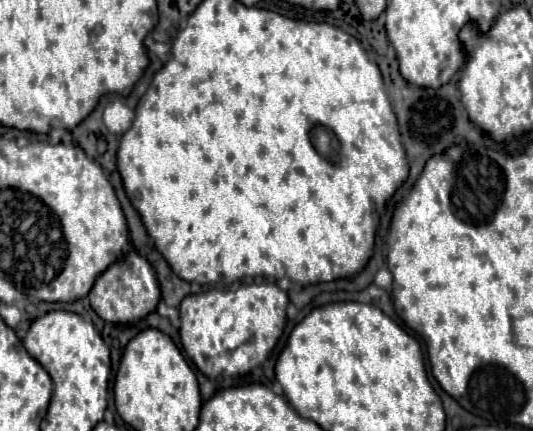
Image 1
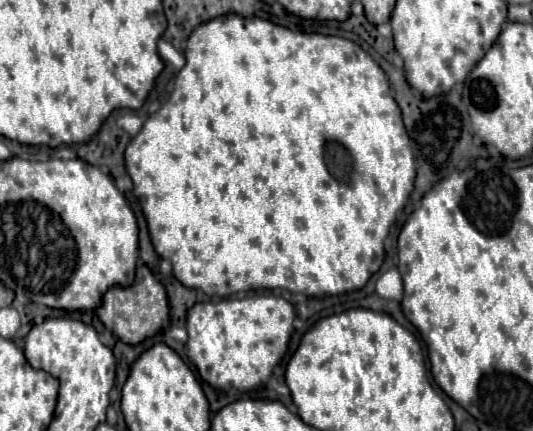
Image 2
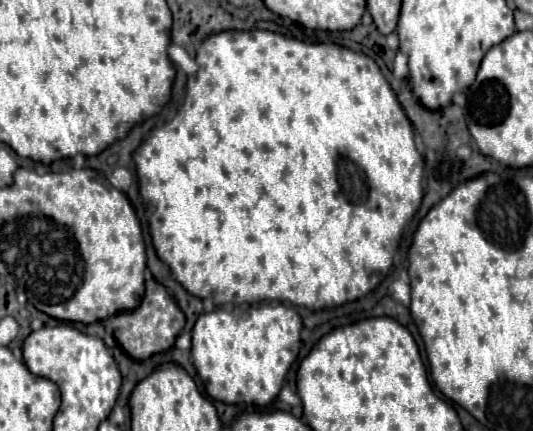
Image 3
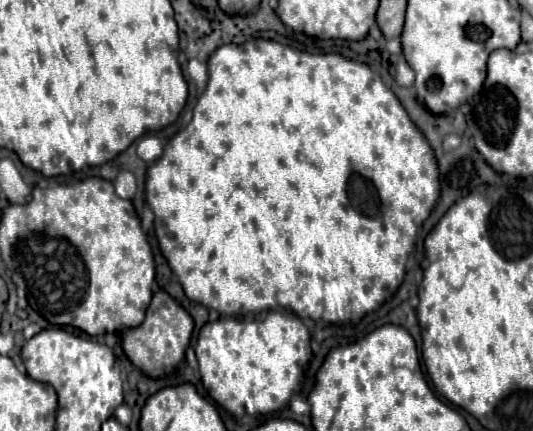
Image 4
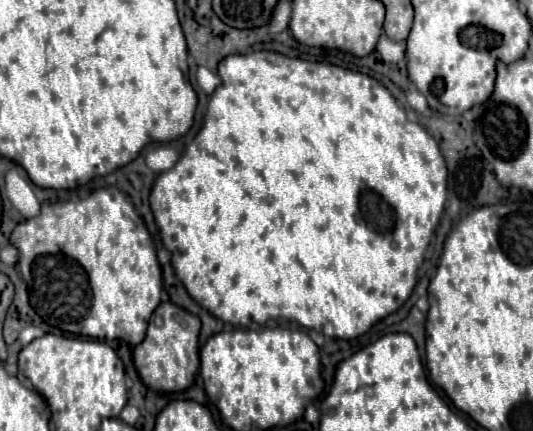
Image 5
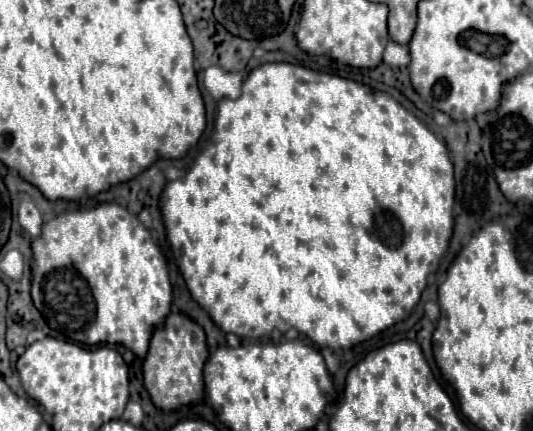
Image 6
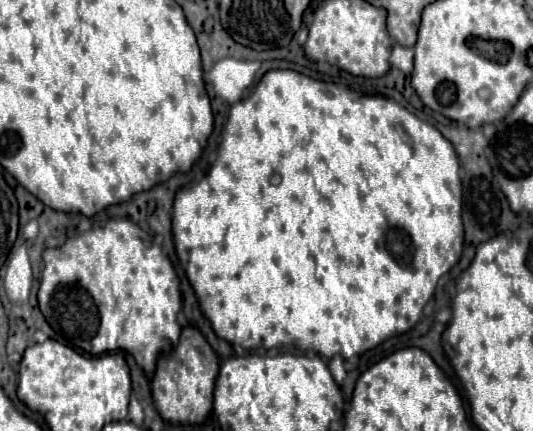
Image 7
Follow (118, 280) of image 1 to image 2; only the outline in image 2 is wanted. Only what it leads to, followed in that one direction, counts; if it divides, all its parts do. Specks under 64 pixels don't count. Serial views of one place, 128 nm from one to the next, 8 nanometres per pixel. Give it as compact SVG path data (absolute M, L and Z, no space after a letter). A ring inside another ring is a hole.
M138 266L134 282L130 286L112 286L104 292L102 304L96 308L104 326L114 332L126 344L138 344L148 336L154 336L168 322L168 298L164 286L154 278L148 266Z

